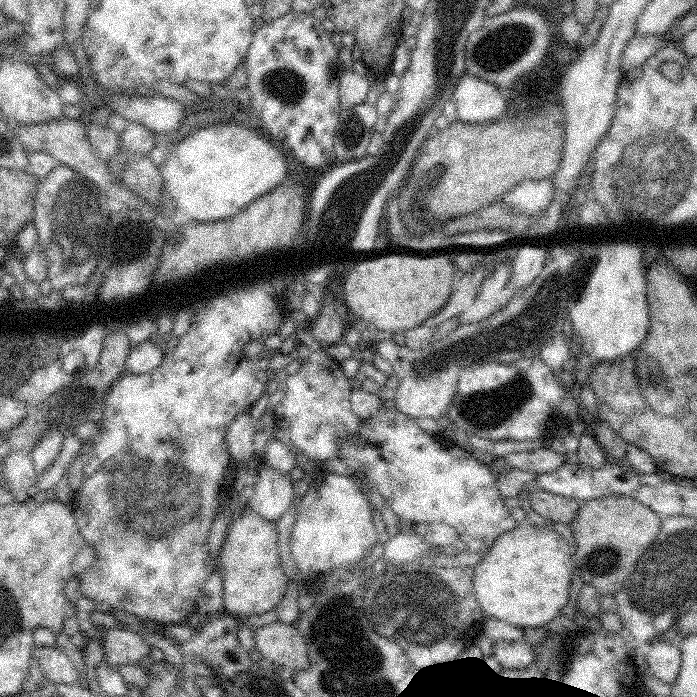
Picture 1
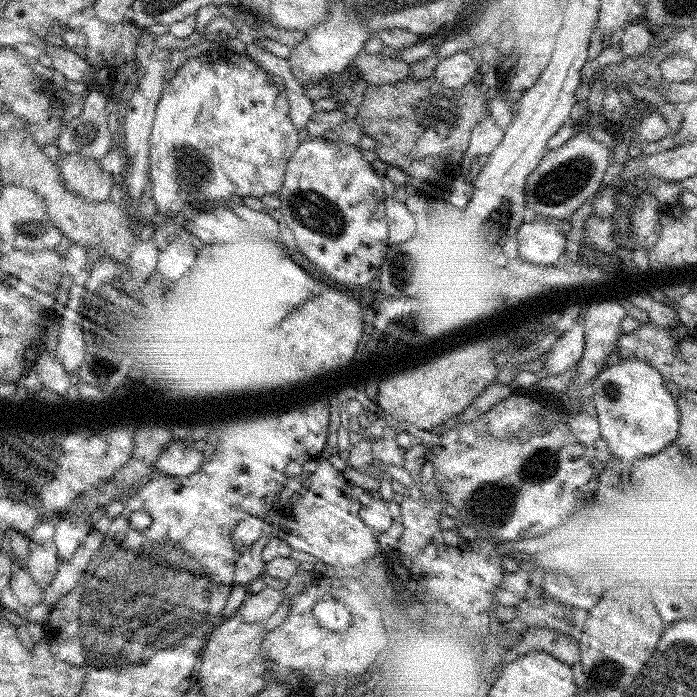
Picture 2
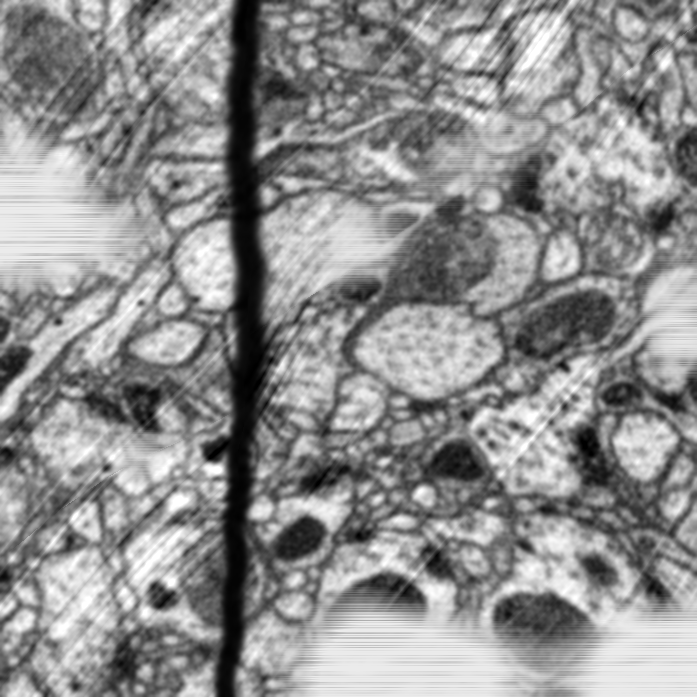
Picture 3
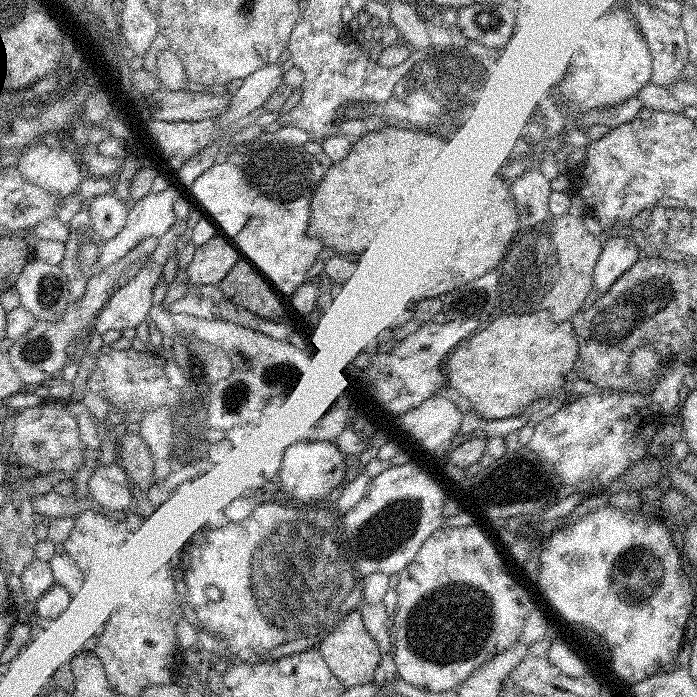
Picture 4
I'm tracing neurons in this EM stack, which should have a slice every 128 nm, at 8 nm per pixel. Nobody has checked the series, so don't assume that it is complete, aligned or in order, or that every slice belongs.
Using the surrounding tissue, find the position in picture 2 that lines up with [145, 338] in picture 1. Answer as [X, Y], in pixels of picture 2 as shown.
[179, 438]

